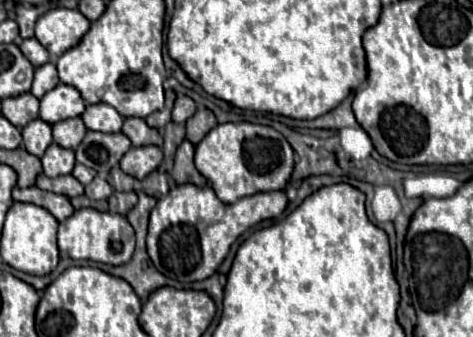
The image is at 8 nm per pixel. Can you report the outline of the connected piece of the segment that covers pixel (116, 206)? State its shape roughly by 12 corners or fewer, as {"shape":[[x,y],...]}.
{"shape":[[115,191],[109,211],[125,215],[135,203],[135,191]]}

